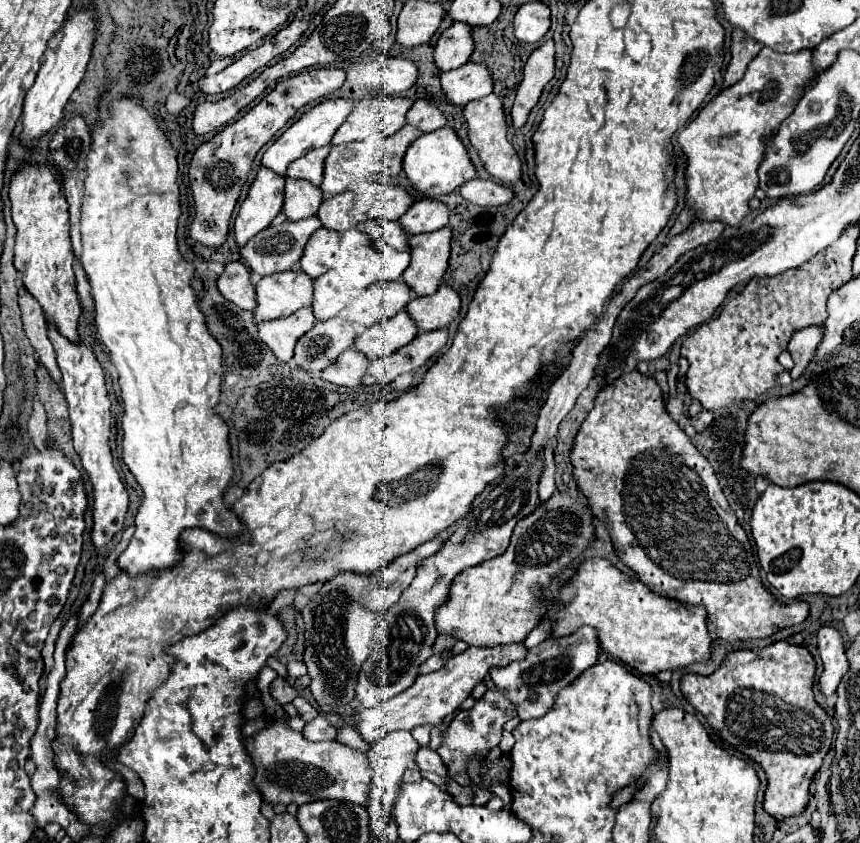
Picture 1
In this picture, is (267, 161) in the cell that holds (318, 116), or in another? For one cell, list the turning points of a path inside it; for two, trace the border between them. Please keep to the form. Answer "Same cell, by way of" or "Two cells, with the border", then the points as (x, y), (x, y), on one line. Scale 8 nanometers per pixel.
Same cell, by way of (294, 143), (274, 162)

